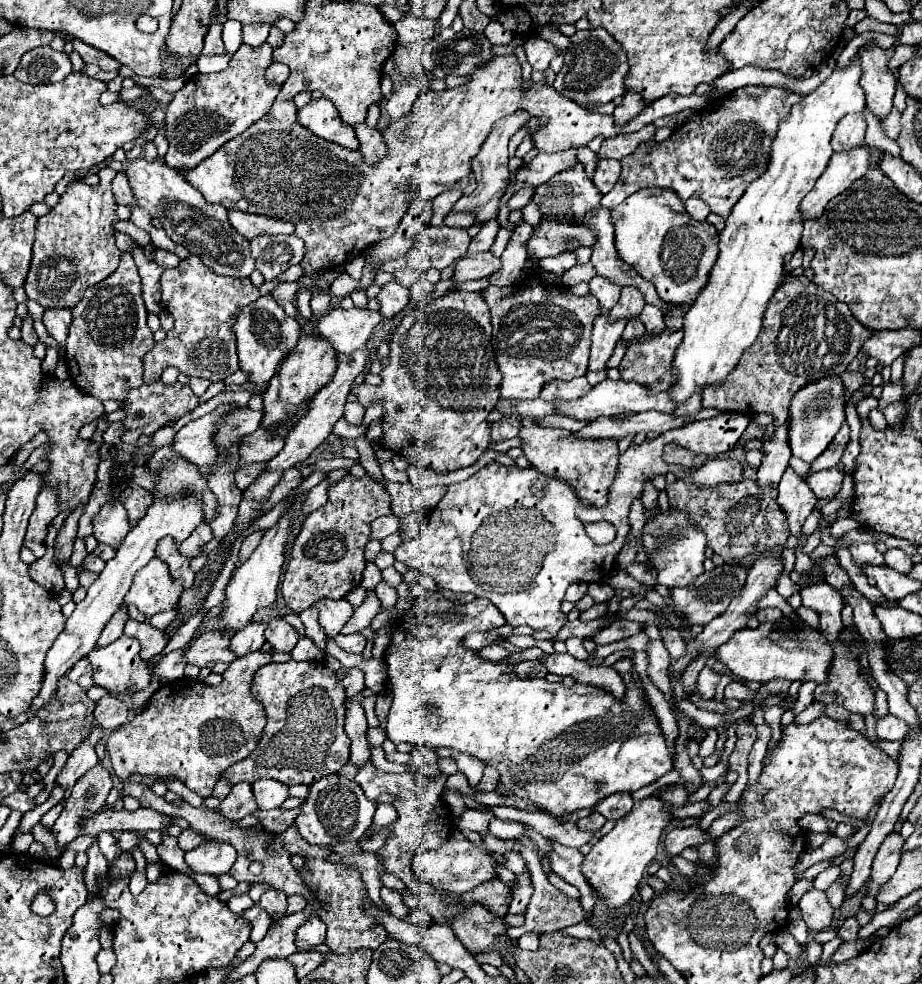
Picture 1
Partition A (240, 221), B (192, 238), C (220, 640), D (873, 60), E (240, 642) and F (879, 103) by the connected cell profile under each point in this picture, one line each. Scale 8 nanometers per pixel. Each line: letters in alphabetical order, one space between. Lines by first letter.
A
B
C
D F
E

